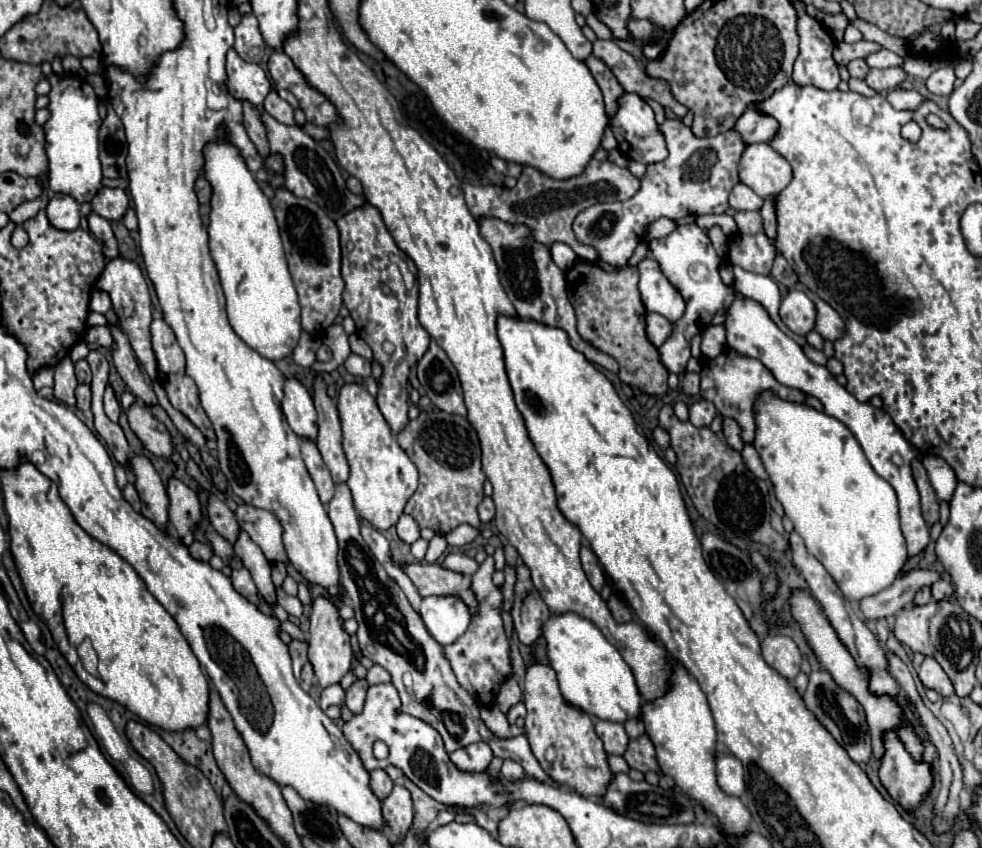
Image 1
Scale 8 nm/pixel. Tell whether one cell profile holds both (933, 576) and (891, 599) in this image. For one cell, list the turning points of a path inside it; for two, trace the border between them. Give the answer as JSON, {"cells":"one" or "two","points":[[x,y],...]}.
{"cells":"one","points":[[896,591]]}

